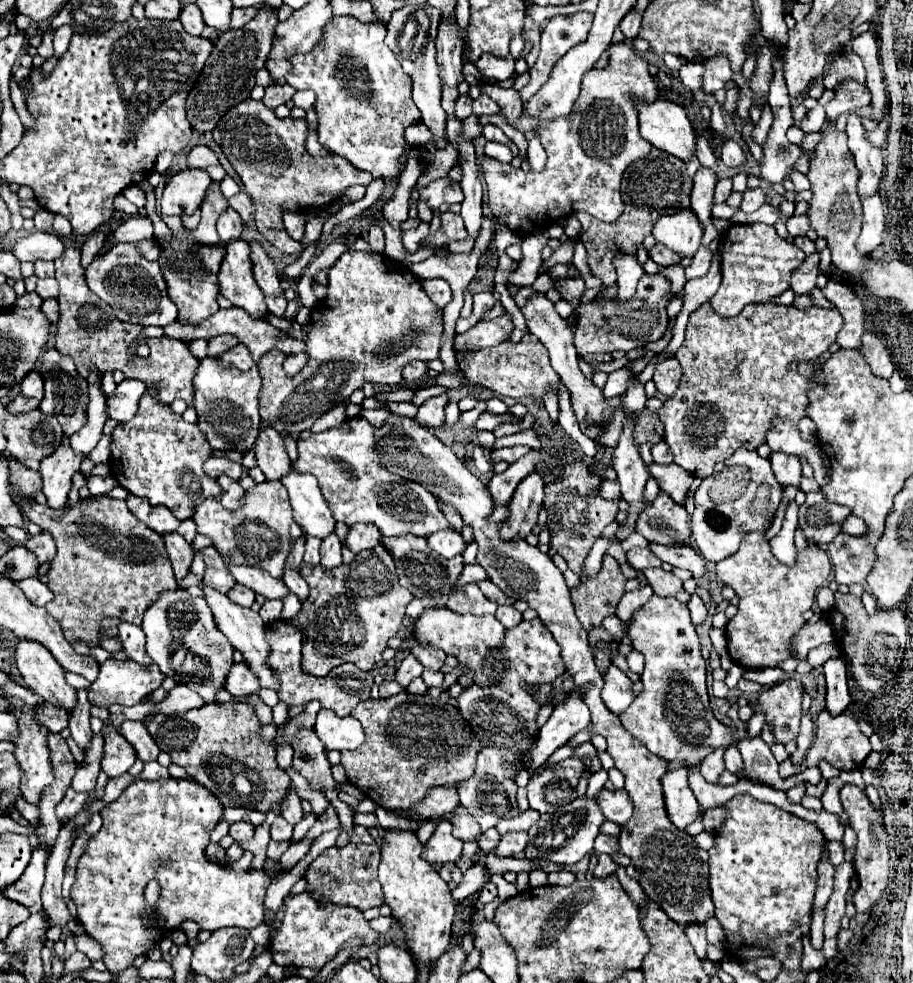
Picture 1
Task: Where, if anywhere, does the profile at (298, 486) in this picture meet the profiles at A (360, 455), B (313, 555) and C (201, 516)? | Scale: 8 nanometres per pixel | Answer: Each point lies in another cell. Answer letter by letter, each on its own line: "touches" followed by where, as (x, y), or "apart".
A: touches (319, 489)
B: touches (313, 535)
C: touches (291, 507)

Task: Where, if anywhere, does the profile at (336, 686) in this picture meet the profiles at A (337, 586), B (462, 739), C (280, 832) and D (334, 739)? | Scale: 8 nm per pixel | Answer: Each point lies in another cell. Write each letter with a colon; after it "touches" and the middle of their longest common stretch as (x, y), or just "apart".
A: touches (330, 669)
B: touches (357, 704)
C: apart
D: touches (334, 712)

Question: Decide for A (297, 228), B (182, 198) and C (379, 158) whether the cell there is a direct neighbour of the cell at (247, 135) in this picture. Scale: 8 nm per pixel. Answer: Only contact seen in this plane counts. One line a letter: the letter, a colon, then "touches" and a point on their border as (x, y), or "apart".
A: touches (285, 226)
B: apart
C: touches (353, 164)

